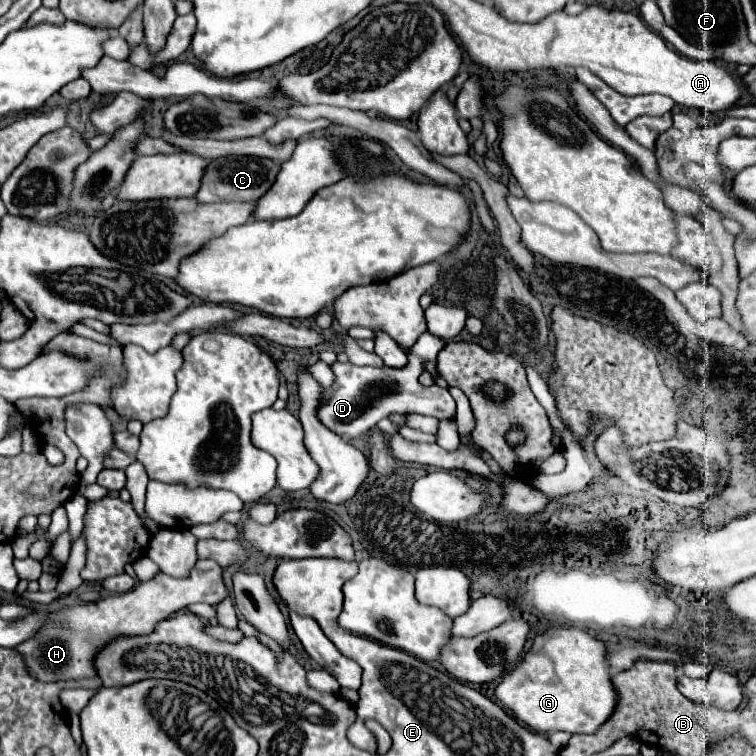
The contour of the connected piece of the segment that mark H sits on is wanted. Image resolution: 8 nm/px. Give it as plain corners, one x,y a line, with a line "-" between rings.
198,560
188,578
172,578
164,572
158,572
154,578
140,582
126,594
114,594
100,602
64,608
56,614
50,614
50,624
40,634
20,644
16,650
24,656
30,674
42,682
96,676
92,660
104,642
110,642
116,636
150,634
156,622
172,616
188,604
206,602
216,606
226,596
228,590
222,580
222,568
214,560

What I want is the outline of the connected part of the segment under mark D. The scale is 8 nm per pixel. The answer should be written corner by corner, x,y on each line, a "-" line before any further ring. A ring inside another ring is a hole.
422,334
418,342
410,348
408,354
408,366
404,368
372,368
372,366
356,366
352,362
332,362
330,368
334,372
332,386
322,390
322,406
318,408
318,420
336,434
342,434
344,440
356,438
366,434
366,430
372,430
382,418
390,416
392,412
416,412
434,416
438,420
454,418
456,416
456,404
454,398
446,390
436,384
432,386
420,386
418,376
422,374
422,364
426,360
436,360
438,352
444,348
444,340
432,334

